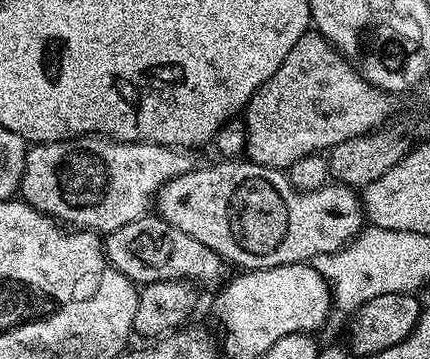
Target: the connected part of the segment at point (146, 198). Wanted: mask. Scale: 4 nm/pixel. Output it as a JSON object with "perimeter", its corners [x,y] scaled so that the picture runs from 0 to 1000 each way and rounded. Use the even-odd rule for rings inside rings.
{"perimeter":[[[195,373],[140,396],[93,396],[63,421],[44,540],[51,560],[158,632],[219,641],[247,657],[260,641],[335,604],[349,588],[342,585],[349,574],[353,582],[381,513],[449,471],[449,451],[435,429],[442,426],[426,412],[353,396],[270,396],[235,373]]]}

